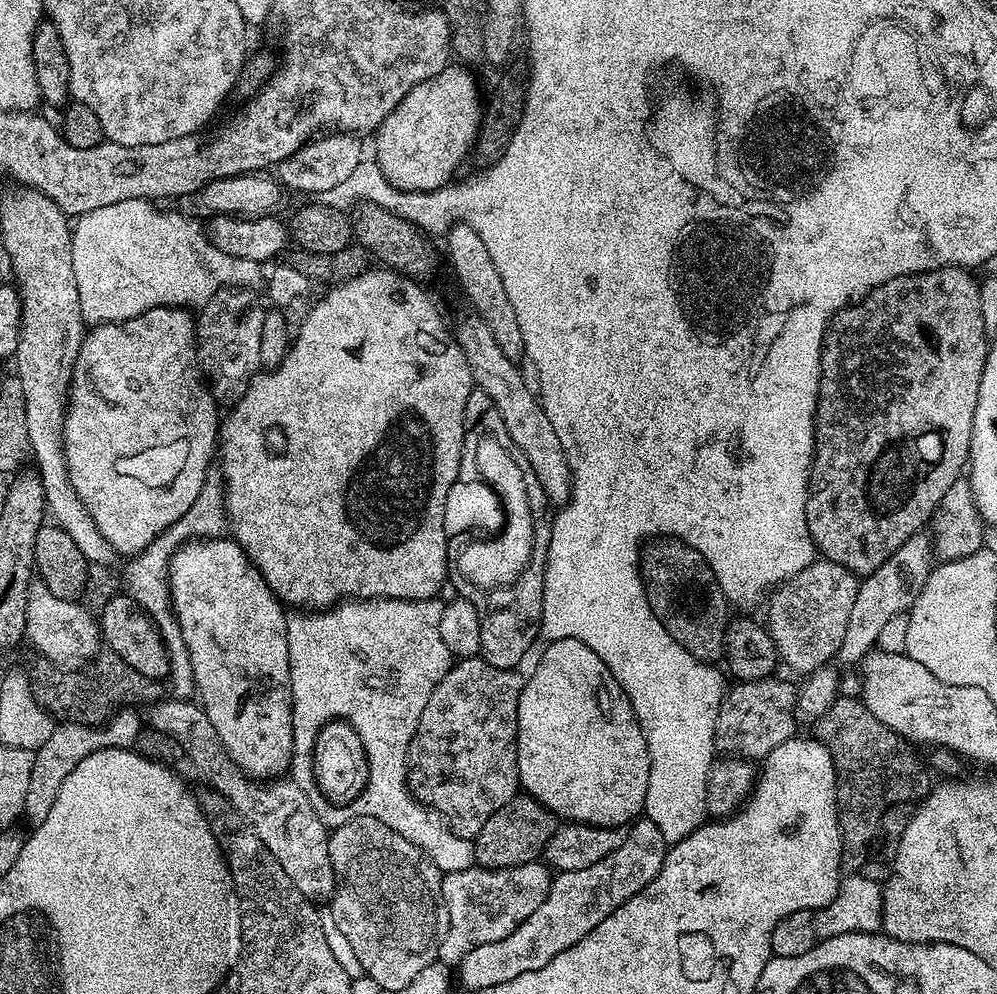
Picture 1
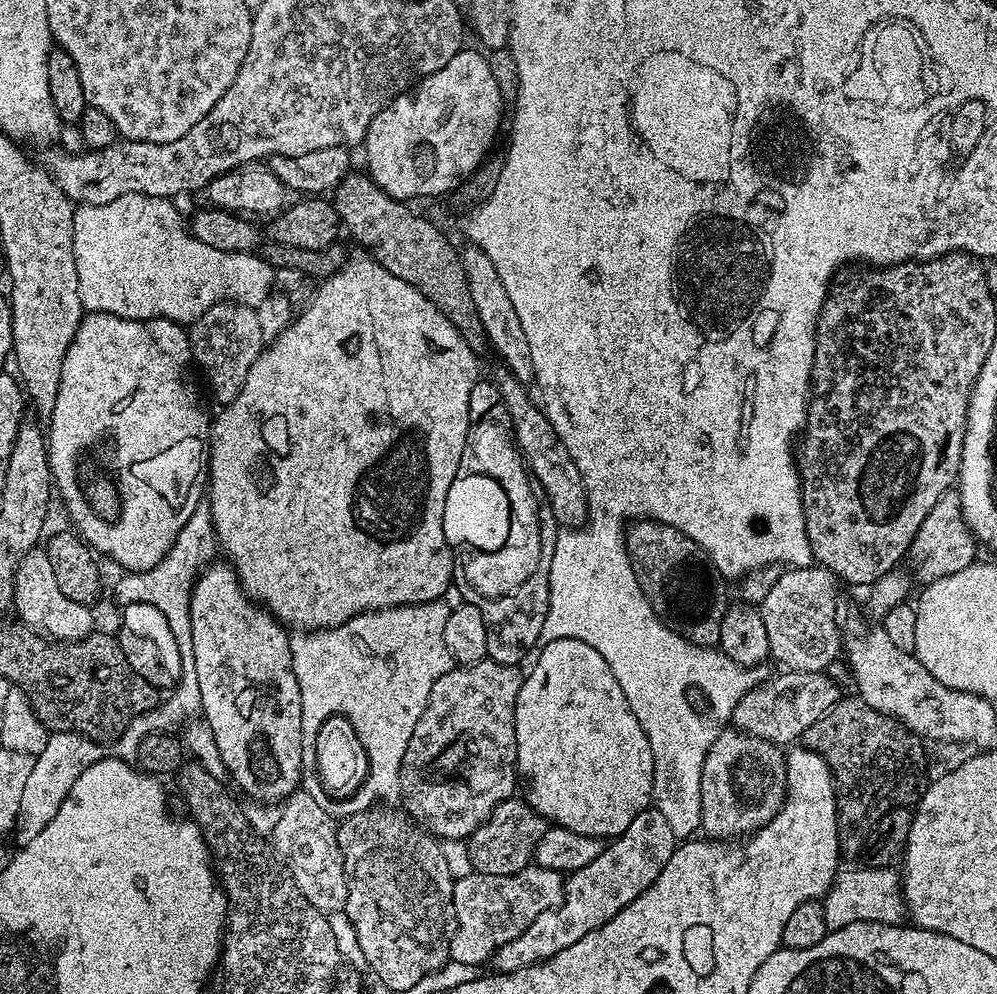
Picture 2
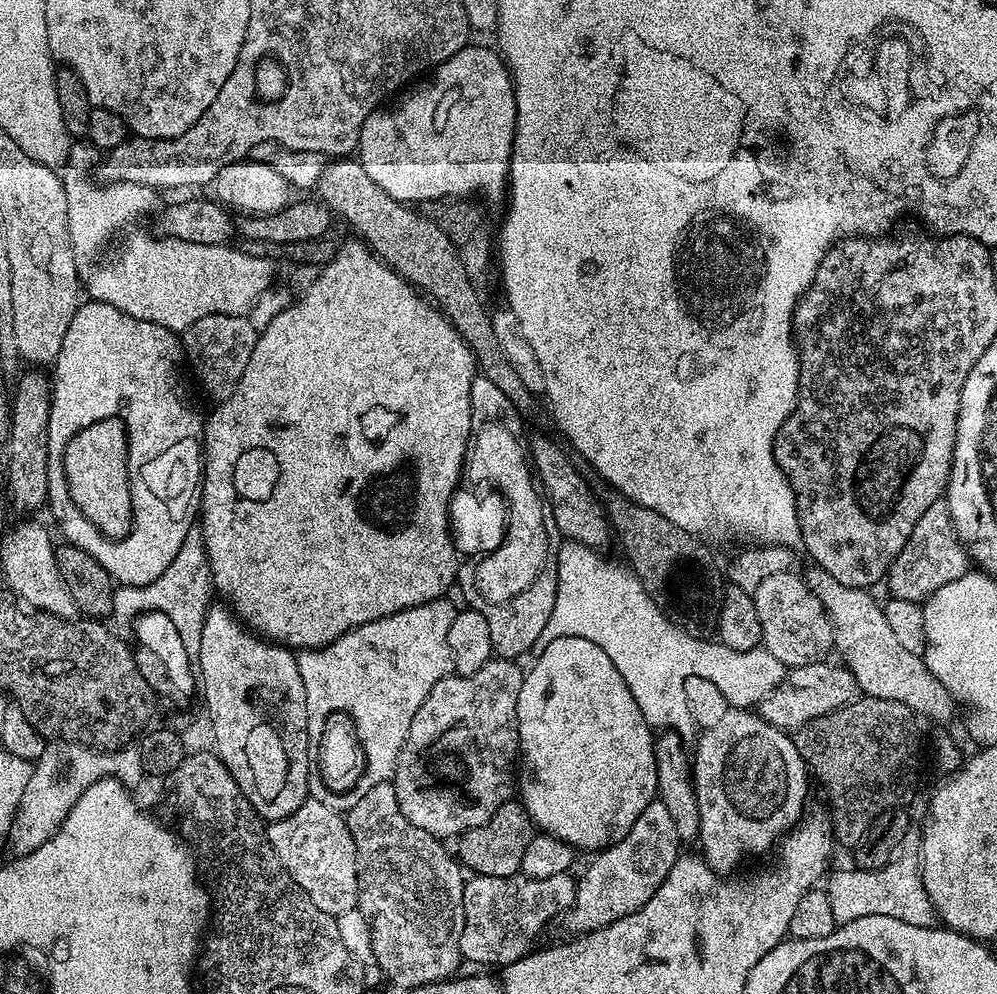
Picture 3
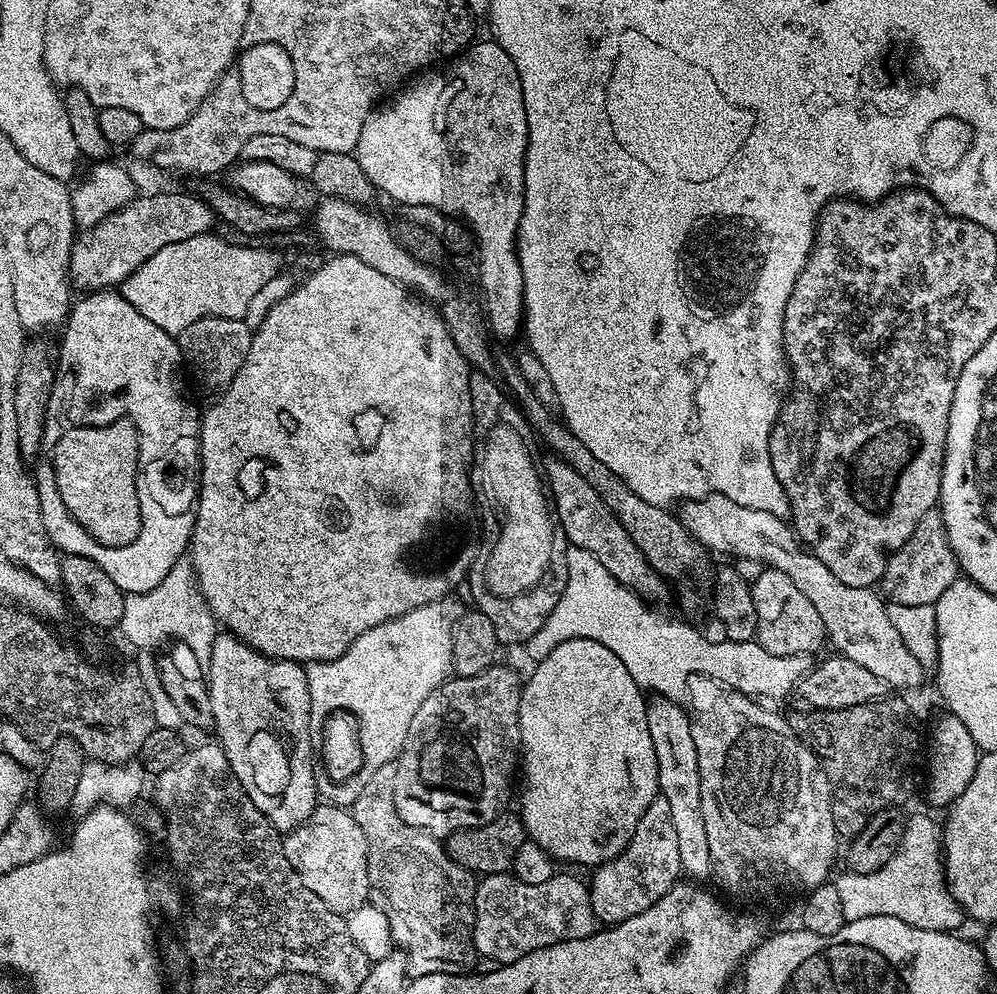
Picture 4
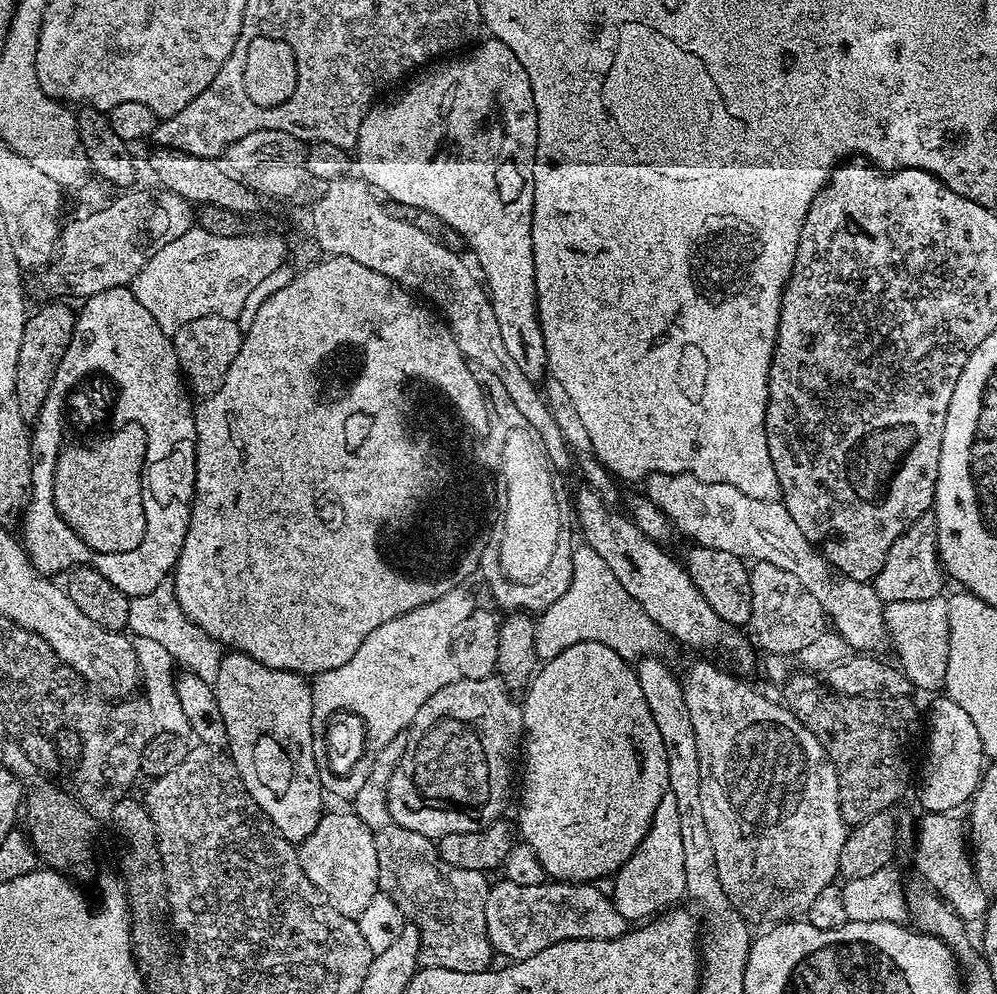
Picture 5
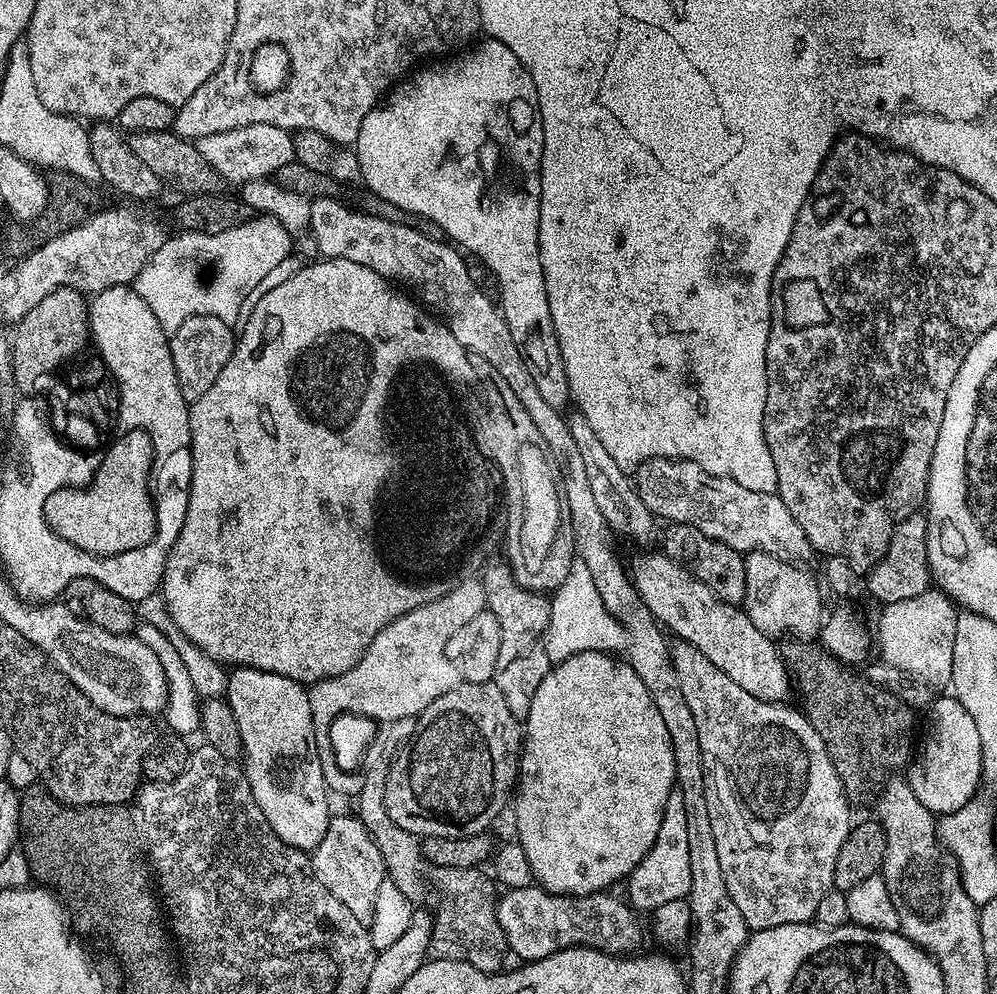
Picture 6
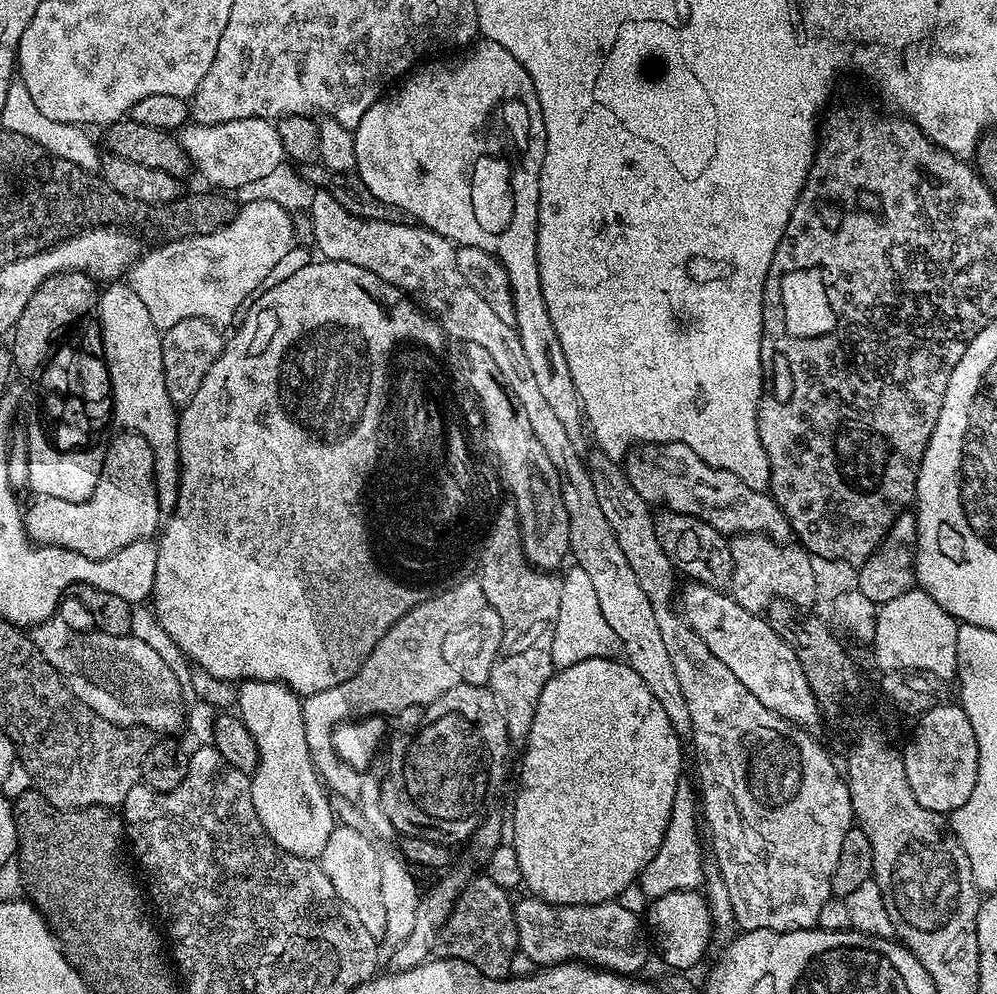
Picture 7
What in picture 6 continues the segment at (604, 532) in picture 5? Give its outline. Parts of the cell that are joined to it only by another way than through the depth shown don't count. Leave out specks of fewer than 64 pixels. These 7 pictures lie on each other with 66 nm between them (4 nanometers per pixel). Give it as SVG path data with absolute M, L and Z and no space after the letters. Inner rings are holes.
M648 550L637 551L640 553L632 561L627 561L626 571L632 580L638 598L646 606L646 610L650 610L650 614L661 629L667 630L669 633L672 631L671 635L675 639L690 642L690 646L702 650L702 654L706 658L710 658L710 662L714 662L714 666L718 666L718 670L722 670L722 674L726 674L726 678L738 682L738 686L742 686L742 690L746 690L746 694L754 694L754 698L759 700L787 701L789 699L788 691L793 691L794 688L789 665L786 663L785 657L783 660L779 650L772 645L775 643L768 636L762 634L762 630L758 630L754 626L754 622L750 622L743 607L722 602L713 594L710 586L706 586L701 580L694 578L678 562L665 556L663 551L644 551Z

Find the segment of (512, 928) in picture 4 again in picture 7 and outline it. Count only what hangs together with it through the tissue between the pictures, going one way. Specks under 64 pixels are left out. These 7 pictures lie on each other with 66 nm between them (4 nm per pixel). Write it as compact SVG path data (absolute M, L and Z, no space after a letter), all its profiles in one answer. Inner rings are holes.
M528 894L528 895L525 895L525 897L526 897L526 898L525 898L525 900L519 900L519 899L517 899L517 900L516 900L516 901L515 901L515 904L514 904L514 907L515 907L515 909L516 909L516 929L517 929L517 930L518 930L518 942L519 942L519 943L520 943L520 947L519 947L519 951L522 951L522 952L524 952L524 953L525 953L525 954L526 954L526 955L527 955L527 956L529 956L529 958L531 958L531 960L532 960L532 962L533 962L533 965L536 965L536 966L551 966L551 965L553 965L553 964L567 964L567 963L569 963L569 961L572 961L572 962L579 962L579 963L581 963L581 964L590 964L590 965L592 965L592 967L593 967L593 968L603 968L603 969L604 969L604 971L606 971L606 972L619 972L619 973L621 973L621 974L636 974L636 973L639 973L639 972L636 972L636 971L638 971L638 970L639 970L639 968L640 968L640 967L642 967L642 966L643 966L643 964L644 964L644 963L646 963L646 962L647 962L647 960L648 960L648 942L649 942L649 946L650 946L650 940L649 940L649 937L648 937L648 936L647 936L647 938L648 938L648 940L647 940L647 938L646 938L646 937L644 937L644 932L645 932L645 933L646 933L646 928L645 928L645 925L644 925L644 924L643 924L643 923L642 923L642 920L641 920L641 924L642 924L642 925L640 925L640 920L639 920L639 918L638 918L638 917L636 917L636 916L635 916L635 914L634 914L634 913L632 913L632 912L631 912L631 910L630 910L630 909L628 909L628 908L627 908L627 906L626 906L626 905L624 905L624 904L620 904L620 903L624 903L624 902L609 902L609 903L607 903L607 904L551 904L551 903L550 903L550 902L546 902L546 901L545 901L545 900L539 900L539 899L538 899L538 897L537 897L537 896L534 896L534 895L531 895L531 894Z

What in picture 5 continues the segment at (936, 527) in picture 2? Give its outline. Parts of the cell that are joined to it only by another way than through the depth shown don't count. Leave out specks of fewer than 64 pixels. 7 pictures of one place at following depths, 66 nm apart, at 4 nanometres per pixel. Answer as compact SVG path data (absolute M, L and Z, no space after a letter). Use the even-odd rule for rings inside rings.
M929 510L922 514L904 531L890 546L890 554L886 554L886 562L882 562L882 570L878 570L874 587L878 598L885 604L890 602L918 602L922 598L934 598L945 590L946 573L940 567L940 555L936 546L936 514Z

